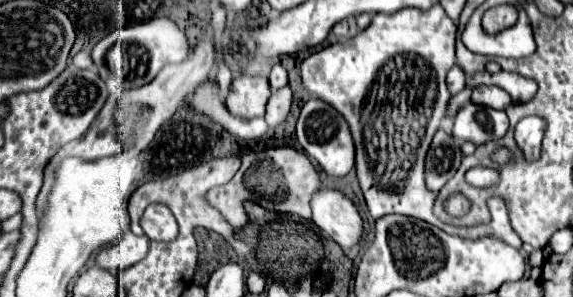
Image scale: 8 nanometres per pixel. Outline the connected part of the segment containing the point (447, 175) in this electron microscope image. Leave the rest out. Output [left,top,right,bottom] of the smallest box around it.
[427,129,463,193]

